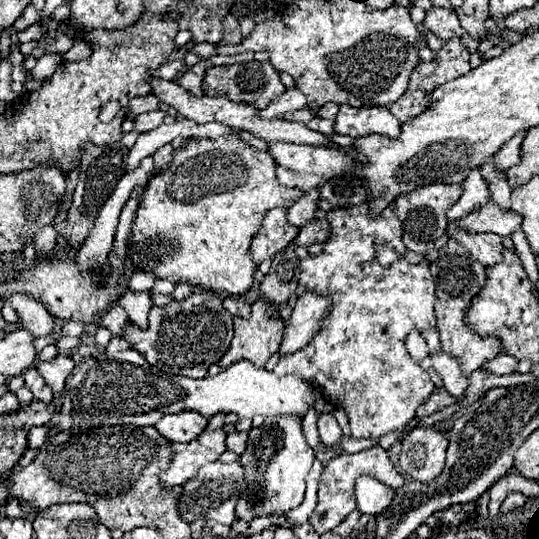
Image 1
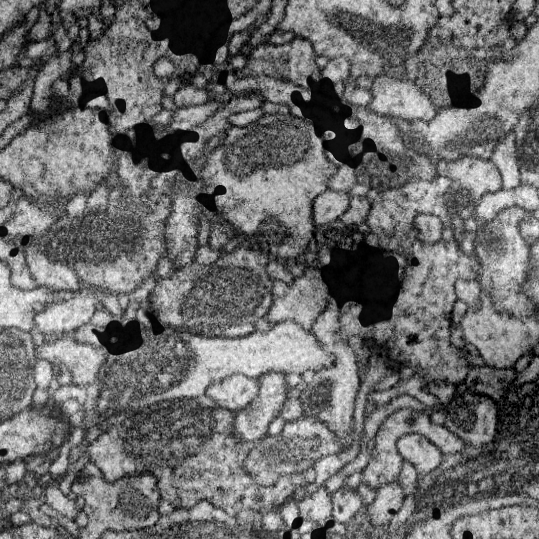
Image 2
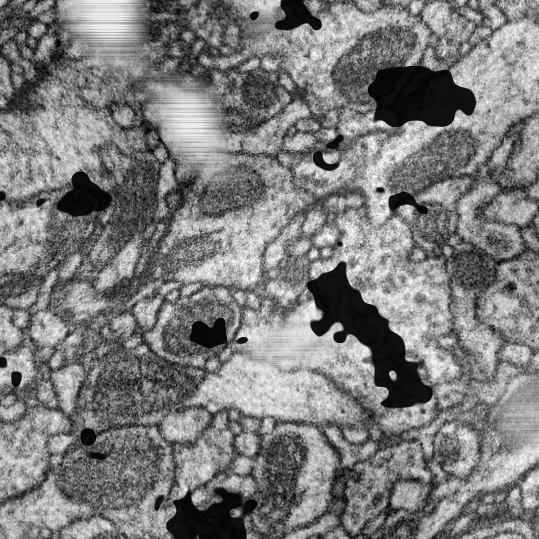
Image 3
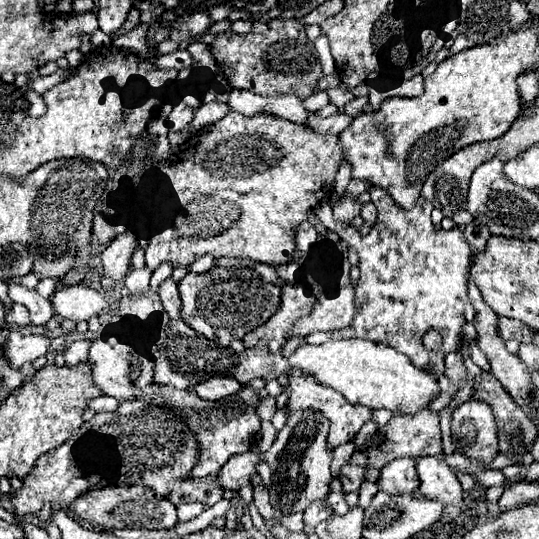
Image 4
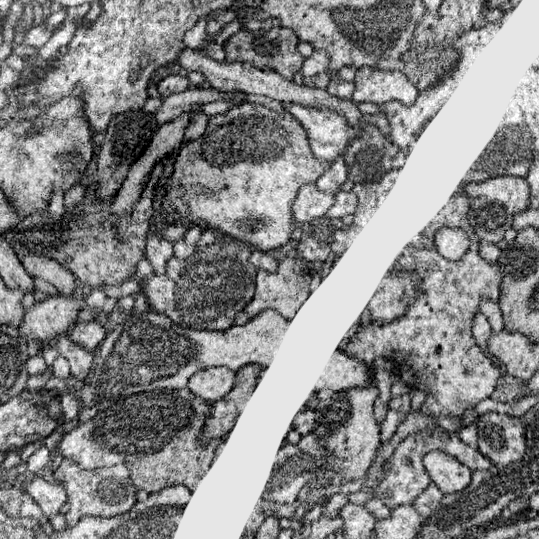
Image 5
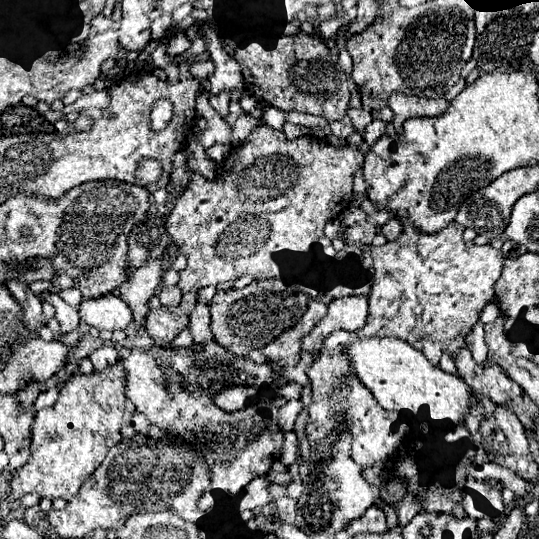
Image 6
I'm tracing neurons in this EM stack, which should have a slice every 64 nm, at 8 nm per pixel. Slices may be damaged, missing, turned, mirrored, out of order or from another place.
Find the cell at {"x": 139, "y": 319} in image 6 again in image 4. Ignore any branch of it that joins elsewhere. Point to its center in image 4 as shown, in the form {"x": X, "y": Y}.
{"x": 116, "y": 259}

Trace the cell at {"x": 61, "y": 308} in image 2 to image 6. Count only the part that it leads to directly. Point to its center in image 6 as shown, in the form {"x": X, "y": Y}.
{"x": 37, "y": 360}

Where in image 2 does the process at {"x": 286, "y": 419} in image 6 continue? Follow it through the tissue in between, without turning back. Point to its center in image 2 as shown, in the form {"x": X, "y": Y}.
{"x": 292, "y": 410}

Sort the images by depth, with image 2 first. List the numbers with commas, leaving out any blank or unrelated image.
2, 5, 1, 3, 4, 6

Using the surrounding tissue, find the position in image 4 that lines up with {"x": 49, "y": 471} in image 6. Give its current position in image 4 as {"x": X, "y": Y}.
{"x": 8, "y": 454}

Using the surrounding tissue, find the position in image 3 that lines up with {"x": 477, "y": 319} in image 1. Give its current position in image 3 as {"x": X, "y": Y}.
{"x": 494, "y": 309}

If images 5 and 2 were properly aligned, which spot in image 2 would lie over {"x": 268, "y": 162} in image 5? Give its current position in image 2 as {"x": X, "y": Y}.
{"x": 283, "y": 171}

